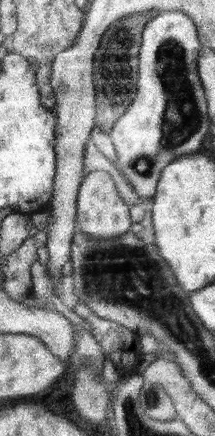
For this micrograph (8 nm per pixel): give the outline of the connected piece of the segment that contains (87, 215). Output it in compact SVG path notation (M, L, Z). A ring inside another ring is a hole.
M92 171L84 176L78 197L78 227L81 231L96 240L127 236L133 226L129 208L108 171Z

